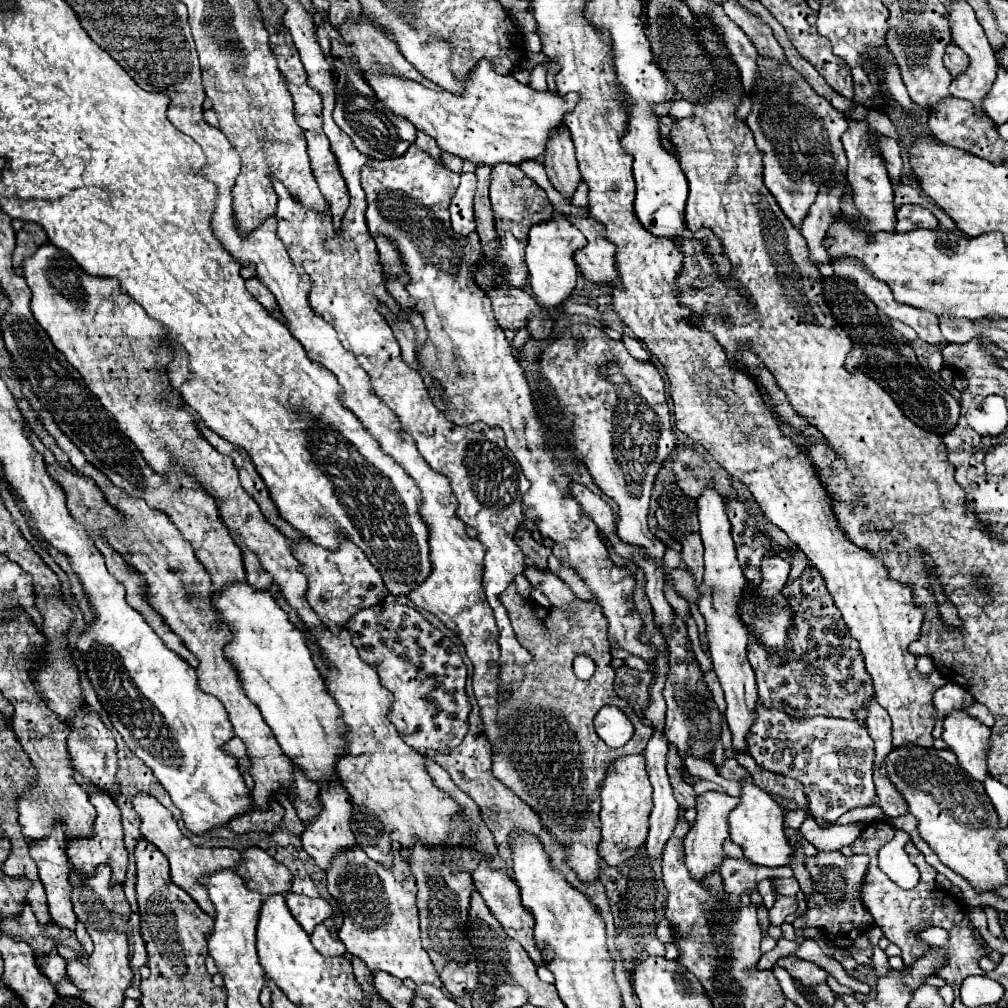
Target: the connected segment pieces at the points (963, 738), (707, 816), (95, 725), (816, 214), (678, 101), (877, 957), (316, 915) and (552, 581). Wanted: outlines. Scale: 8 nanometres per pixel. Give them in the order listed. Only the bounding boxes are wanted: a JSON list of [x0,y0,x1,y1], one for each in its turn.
[[942,710,990,780],[684,792,740,882],[68,708,120,794],[800,186,842,262],[670,96,692,118],[870,946,890,978],[284,892,332,934],[524,566,576,606]]

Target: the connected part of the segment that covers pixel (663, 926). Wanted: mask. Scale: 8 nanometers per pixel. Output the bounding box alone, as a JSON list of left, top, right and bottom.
[656,918,673,944]

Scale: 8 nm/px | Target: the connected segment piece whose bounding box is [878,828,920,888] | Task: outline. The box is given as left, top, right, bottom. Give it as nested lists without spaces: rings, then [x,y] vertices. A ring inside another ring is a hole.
[[[895,828],[895,836],[892,842],[888,842],[880,850],[880,870],[888,874],[900,888],[914,888],[920,882],[918,868],[910,862],[908,854],[904,852],[907,842],[911,841],[910,835]]]

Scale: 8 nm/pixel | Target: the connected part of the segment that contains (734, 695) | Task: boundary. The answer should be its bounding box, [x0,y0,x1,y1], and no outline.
[698,488,756,752]

